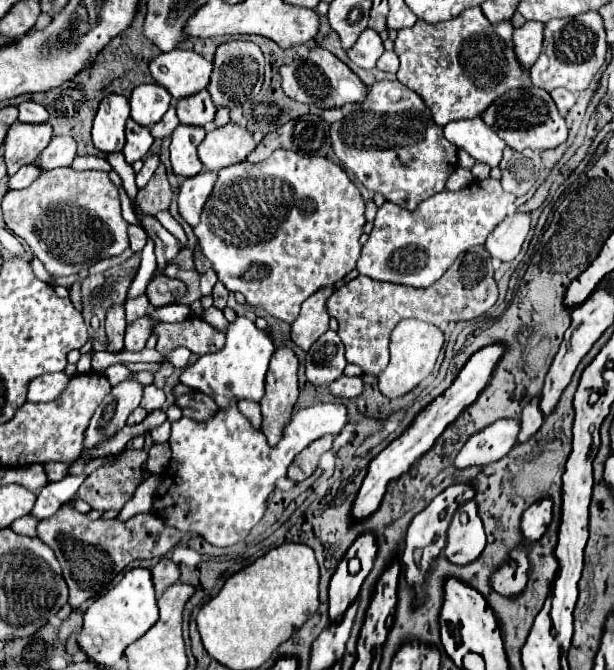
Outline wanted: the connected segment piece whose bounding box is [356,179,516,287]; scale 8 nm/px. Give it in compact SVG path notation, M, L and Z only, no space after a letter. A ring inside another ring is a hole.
M486 179L474 181L462 191L442 191L420 203L416 211L406 211L390 201L386 201L374 219L374 229L362 247L358 259L360 275L372 277L376 281L402 283L410 287L430 287L434 285L454 259L474 247L482 245L488 233L508 215L508 207L514 203L514 195L500 187L500 181ZM402 249L402 255L394 255Z

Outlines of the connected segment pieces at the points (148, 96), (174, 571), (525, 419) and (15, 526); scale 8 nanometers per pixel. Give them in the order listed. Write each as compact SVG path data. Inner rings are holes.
M148 83L148 85L138 85L132 95L130 95L130 107L132 107L132 119L142 125L150 127L158 123L166 109L170 107L172 95L158 83Z
M162 557L160 563L156 567L152 567L152 579L154 579L156 595L162 597L162 593L180 579L180 567L172 559Z
M540 395L534 397L522 411L522 427L520 427L520 435L518 435L518 441L526 441L530 435L534 435L540 425L544 423L544 413L540 409Z
M22 517L22 519L16 519L10 527L14 533L20 533L20 535L28 535L28 537L36 537L36 523L38 519L34 517Z

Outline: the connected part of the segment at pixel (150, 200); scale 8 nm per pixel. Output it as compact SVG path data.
M160 165L154 177L148 181L148 185L138 191L136 203L144 213L156 215L158 211L168 211L170 201L172 201L172 187L166 179L164 165Z

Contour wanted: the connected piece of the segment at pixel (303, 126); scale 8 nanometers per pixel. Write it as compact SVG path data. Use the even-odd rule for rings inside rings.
M300 117L282 125L278 131L268 133L260 145L248 155L246 161L260 163L268 159L276 149L294 151L306 157L326 157L332 147L330 125L320 117Z

